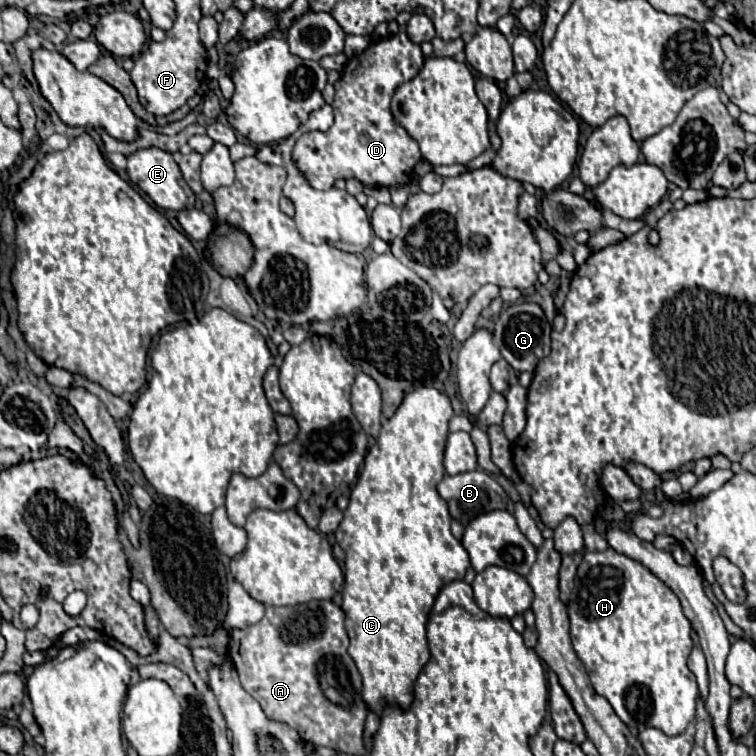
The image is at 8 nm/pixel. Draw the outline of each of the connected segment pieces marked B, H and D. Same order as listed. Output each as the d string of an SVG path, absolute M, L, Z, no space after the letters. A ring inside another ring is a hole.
M482 469L444 475L438 483L438 493L448 503L450 517L462 525L486 511L508 507L508 495L504 489Z
M610 547L602 553L586 551L568 601L568 617L574 649L586 667L594 691L608 699L614 713L630 729L644 729L650 725L666 735L680 735L688 729L696 713L698 697L698 683L694 683L694 675L690 675L686 665L692 649L692 625L686 619L678 597L666 587L666 583L652 575L644 565Z
M404 31L374 41L366 51L352 57L340 81L334 85L334 125L328 131L304 133L294 147L294 159L316 189L330 189L336 179L358 179L368 187L406 185L414 175L414 165L422 159L418 143L404 127L398 127L392 113L394 91L414 79L424 63L420 45L412 43Z

